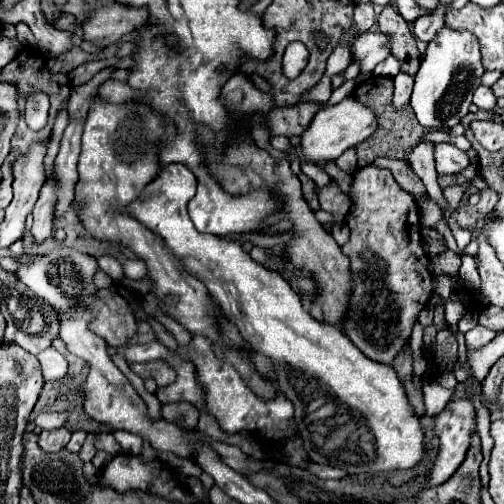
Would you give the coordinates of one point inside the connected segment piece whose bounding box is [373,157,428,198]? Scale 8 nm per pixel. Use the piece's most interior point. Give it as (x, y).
(400, 169)

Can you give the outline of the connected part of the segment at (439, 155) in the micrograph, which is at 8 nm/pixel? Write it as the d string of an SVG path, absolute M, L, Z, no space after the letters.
M436 144L436 170L438 174L458 174L470 164L466 152L454 144Z

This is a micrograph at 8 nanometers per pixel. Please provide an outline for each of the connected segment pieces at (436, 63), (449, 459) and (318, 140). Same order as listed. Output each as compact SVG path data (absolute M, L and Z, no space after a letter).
M444 24L438 30L436 38L428 44L426 56L416 74L410 106L414 108L418 122L424 128L456 126L468 114L468 106L472 104L472 94L480 86L484 72L486 70L482 66L478 38L468 30L452 30Z
M450 400L446 410L442 410L434 418L434 426L440 438L440 452L430 472L428 486L438 486L446 482L464 462L470 448L470 438L476 432L476 408L472 400Z
M346 96L342 102L334 104L334 106L328 106L328 108L322 108L312 124L308 126L308 130L304 132L302 140L300 140L300 148L292 148L288 154L290 156L304 156L308 158L310 162L314 160L336 160L340 154L344 154L348 148L364 142L366 138L372 136L372 132L376 132L378 128L378 120L376 120L376 114L370 106L366 106L364 102L356 100L354 96Z

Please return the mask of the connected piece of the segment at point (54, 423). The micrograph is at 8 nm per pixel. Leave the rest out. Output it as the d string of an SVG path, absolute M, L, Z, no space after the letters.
M54 412L54 414L38 414L34 424L38 428L58 428L58 426L62 426L66 422L66 418L68 418L68 412L64 412L64 414L58 414L58 412Z

